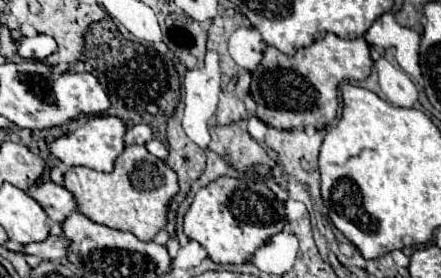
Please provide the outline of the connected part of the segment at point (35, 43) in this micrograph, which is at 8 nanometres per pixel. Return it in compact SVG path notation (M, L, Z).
M37 34L33 38L23 38L17 44L19 56L29 58L29 60L45 60L55 50L57 50L55 40L51 36L45 36L45 34Z

